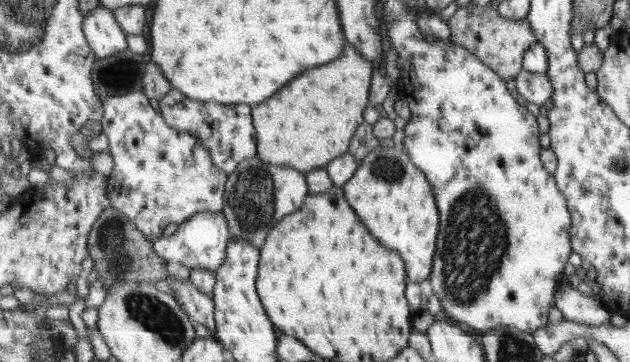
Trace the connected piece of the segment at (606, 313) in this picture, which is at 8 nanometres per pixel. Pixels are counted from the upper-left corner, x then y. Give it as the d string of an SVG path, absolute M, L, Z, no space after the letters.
M563 282L555 292L555 307L567 320L577 321L587 326L601 326L613 318L614 312L603 299L590 292L579 292L576 287Z

